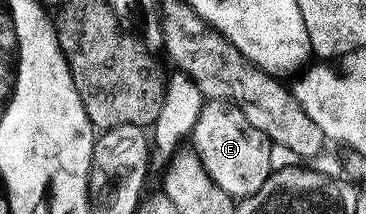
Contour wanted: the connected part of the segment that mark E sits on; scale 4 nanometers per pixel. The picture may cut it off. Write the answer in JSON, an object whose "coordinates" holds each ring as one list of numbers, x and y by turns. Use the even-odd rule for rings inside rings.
{"coordinates":[[207,99,192,133,193,151,197,152,212,182,231,198,256,194,272,171,269,156,272,142,252,122,245,112,228,100]]}

